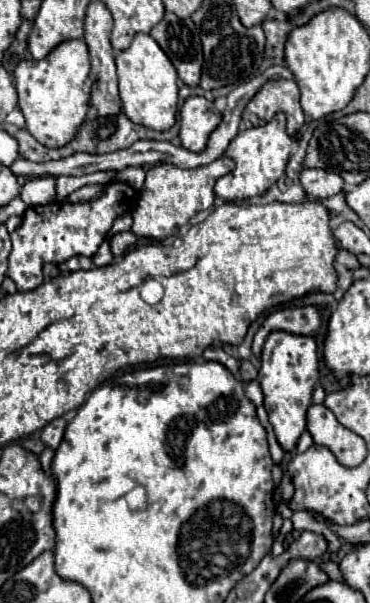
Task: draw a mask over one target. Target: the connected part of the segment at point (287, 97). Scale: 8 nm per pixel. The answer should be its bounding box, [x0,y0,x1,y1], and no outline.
[243,80,305,136]

